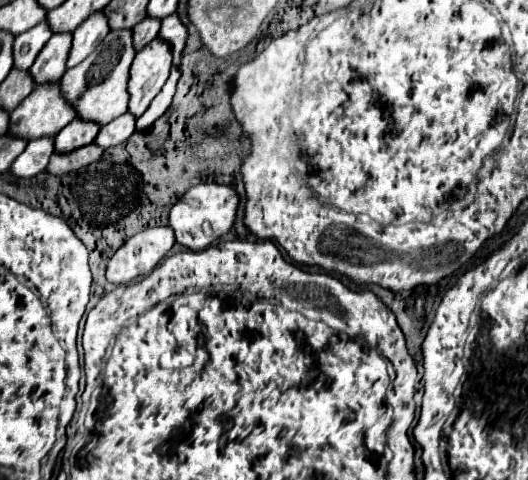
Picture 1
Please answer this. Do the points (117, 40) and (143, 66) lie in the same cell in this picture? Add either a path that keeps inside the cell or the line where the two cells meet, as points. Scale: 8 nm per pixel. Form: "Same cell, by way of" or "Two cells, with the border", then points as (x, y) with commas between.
Two cells, with the border (128, 112), (129, 74), (131, 71), (133, 60), (136, 58), (137, 52)

